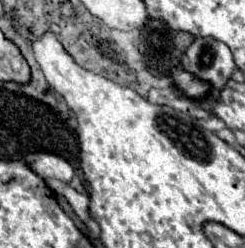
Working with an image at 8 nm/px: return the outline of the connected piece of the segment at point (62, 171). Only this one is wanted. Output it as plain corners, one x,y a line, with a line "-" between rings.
30,152
26,160
42,178
56,178
60,182
70,182
74,178
74,168
54,152

